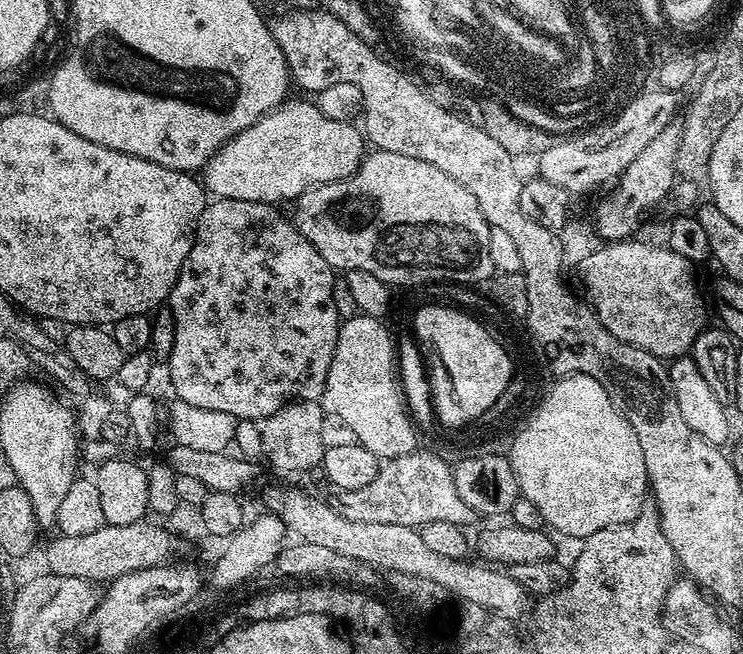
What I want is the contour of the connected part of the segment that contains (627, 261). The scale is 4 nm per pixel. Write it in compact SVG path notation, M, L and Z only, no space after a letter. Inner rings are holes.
M640 238L605 243L578 265L578 271L584 275L584 288L588 291L587 303L602 326L606 326L606 330L610 330L614 338L646 350L665 362L691 353L692 343L698 338L705 323L703 310L692 304L692 268L690 261L671 248L651 248L650 245L643 244Z

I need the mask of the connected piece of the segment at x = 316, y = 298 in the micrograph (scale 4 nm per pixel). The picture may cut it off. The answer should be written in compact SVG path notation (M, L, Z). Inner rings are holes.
M213 199L203 214L198 218L196 240L190 246L190 254L186 254L186 262L178 274L176 284L170 297L170 311L174 318L174 350L168 355L166 367L172 379L175 399L190 402L190 406L200 406L202 410L222 410L222 414L235 416L237 421L265 420L274 414L283 404L291 404L293 400L319 400L326 386L326 374L330 370L330 362L334 358L334 350L338 342L342 323L338 310L334 306L334 269L302 238L302 234L287 215L284 216L271 204L246 202L245 200Z

